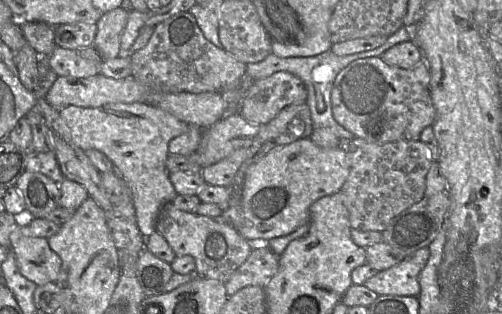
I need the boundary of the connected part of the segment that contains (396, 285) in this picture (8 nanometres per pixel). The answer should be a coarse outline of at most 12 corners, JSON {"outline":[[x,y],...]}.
{"outline":[[428,247],[377,271],[364,286],[378,295],[417,297]]}

